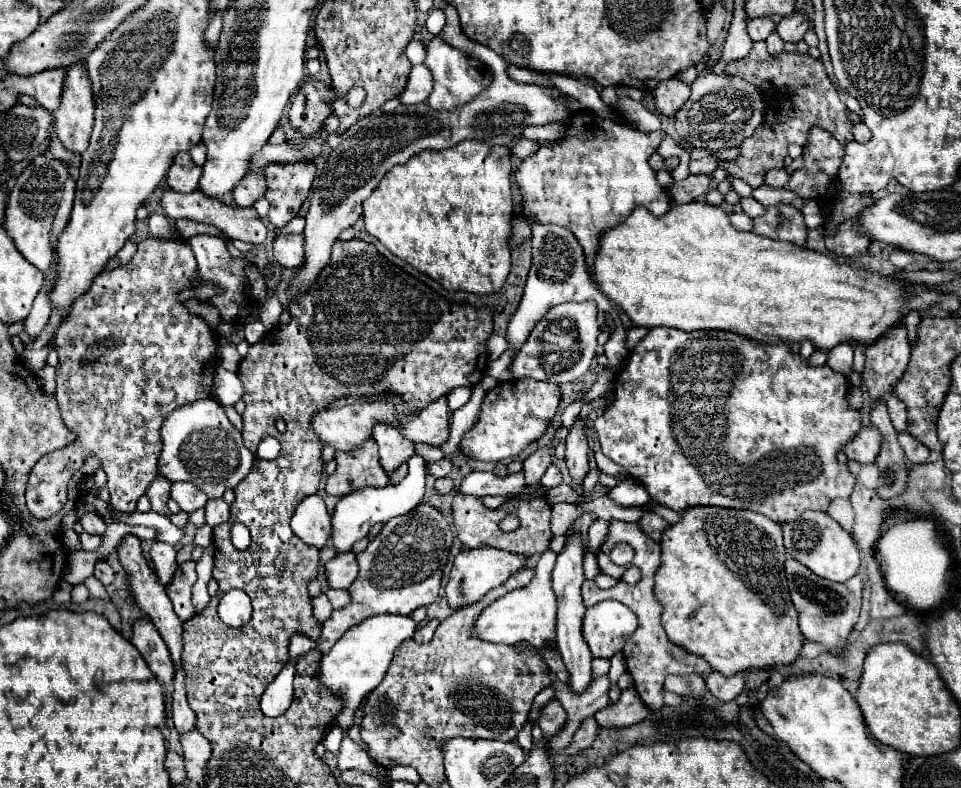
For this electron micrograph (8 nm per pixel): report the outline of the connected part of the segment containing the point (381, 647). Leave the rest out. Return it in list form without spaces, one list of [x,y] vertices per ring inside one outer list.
[[[375,615],[371,619],[365,619],[363,623],[349,629],[329,653],[321,659],[321,673],[319,679],[323,685],[331,687],[343,701],[345,709],[337,715],[337,725],[341,729],[351,729],[353,725],[353,713],[359,707],[359,703],[381,683],[385,677],[389,663],[393,659],[393,653],[397,645],[411,639],[417,631],[417,623],[411,617],[403,615]]]

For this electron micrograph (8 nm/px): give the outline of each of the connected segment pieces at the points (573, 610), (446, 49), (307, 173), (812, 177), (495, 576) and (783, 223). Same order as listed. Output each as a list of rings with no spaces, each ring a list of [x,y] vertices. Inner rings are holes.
[[[573,529],[573,533],[565,541],[565,549],[557,555],[557,563],[553,569],[553,589],[557,595],[559,611],[557,611],[557,649],[561,651],[561,657],[567,665],[567,671],[571,675],[571,689],[575,693],[581,693],[587,689],[591,681],[591,651],[587,649],[587,641],[583,641],[583,613],[585,613],[585,603],[581,597],[581,585],[585,581],[583,575],[583,553],[585,553],[585,539],[579,531]]]
[[[433,37],[431,43],[427,45],[425,65],[431,69],[433,81],[435,81],[433,93],[429,95],[429,105],[433,109],[451,109],[451,107],[465,105],[491,83],[491,69],[487,69],[487,65],[483,65],[483,63],[479,63],[479,59],[469,57],[463,51],[447,45],[439,37]],[[463,61],[465,61],[465,65],[463,65]]]
[[[269,163],[263,169],[267,191],[265,199],[269,201],[267,219],[273,227],[287,225],[297,217],[303,201],[309,195],[309,189],[315,179],[313,163]]]
[[[813,127],[807,145],[803,147],[803,155],[805,155],[805,163],[801,167],[801,171],[795,171],[787,183],[787,187],[797,193],[801,199],[827,199],[829,187],[833,185],[833,181],[839,175],[839,165],[843,161],[843,145],[827,131]]]
[[[479,547],[479,549],[461,551],[453,561],[453,569],[449,573],[449,583],[445,587],[445,597],[447,597],[449,607],[463,609],[467,605],[481,601],[491,589],[503,585],[513,573],[517,573],[523,567],[527,567],[527,557],[507,553],[503,549],[499,551],[493,547]]]
[[[793,205],[767,207],[765,215],[755,219],[753,231],[765,237],[789,241],[795,245],[805,245],[805,239],[807,239],[807,227],[803,223],[803,215]]]

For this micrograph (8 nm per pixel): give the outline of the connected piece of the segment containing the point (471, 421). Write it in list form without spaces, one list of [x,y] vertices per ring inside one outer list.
[[[477,385],[473,389],[473,397],[459,407],[457,411],[453,411],[453,421],[451,421],[451,435],[463,439],[463,433],[467,433],[467,429],[471,429],[479,417],[479,409],[481,409],[481,401],[485,397],[485,391],[481,385]]]

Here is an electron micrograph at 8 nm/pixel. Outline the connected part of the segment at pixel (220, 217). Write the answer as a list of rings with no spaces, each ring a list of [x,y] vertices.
[[[173,189],[163,191],[161,207],[163,207],[165,215],[171,217],[171,219],[175,219],[175,221],[177,221],[177,219],[193,219],[193,221],[199,221],[199,223],[211,223],[211,225],[215,225],[217,229],[221,229],[227,237],[237,237],[237,239],[241,239],[241,241],[245,241],[245,243],[251,243],[251,245],[261,245],[261,243],[265,243],[267,229],[265,229],[261,217],[259,217],[253,207],[229,207],[229,205],[221,203],[221,201],[215,199],[215,197],[207,197],[207,195],[201,193],[201,191],[177,193],[177,191],[173,191]]]

